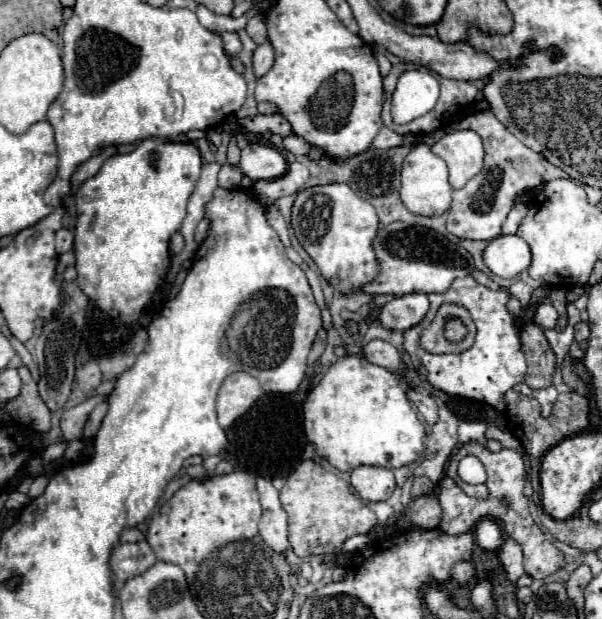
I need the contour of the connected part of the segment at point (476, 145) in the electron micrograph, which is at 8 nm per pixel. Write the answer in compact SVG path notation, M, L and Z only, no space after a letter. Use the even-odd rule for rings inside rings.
M471 130L445 134L439 142L431 146L431 152L435 152L439 158L447 162L449 184L453 188L465 186L465 182L475 174L479 174L483 168L483 156L485 156L483 142Z

